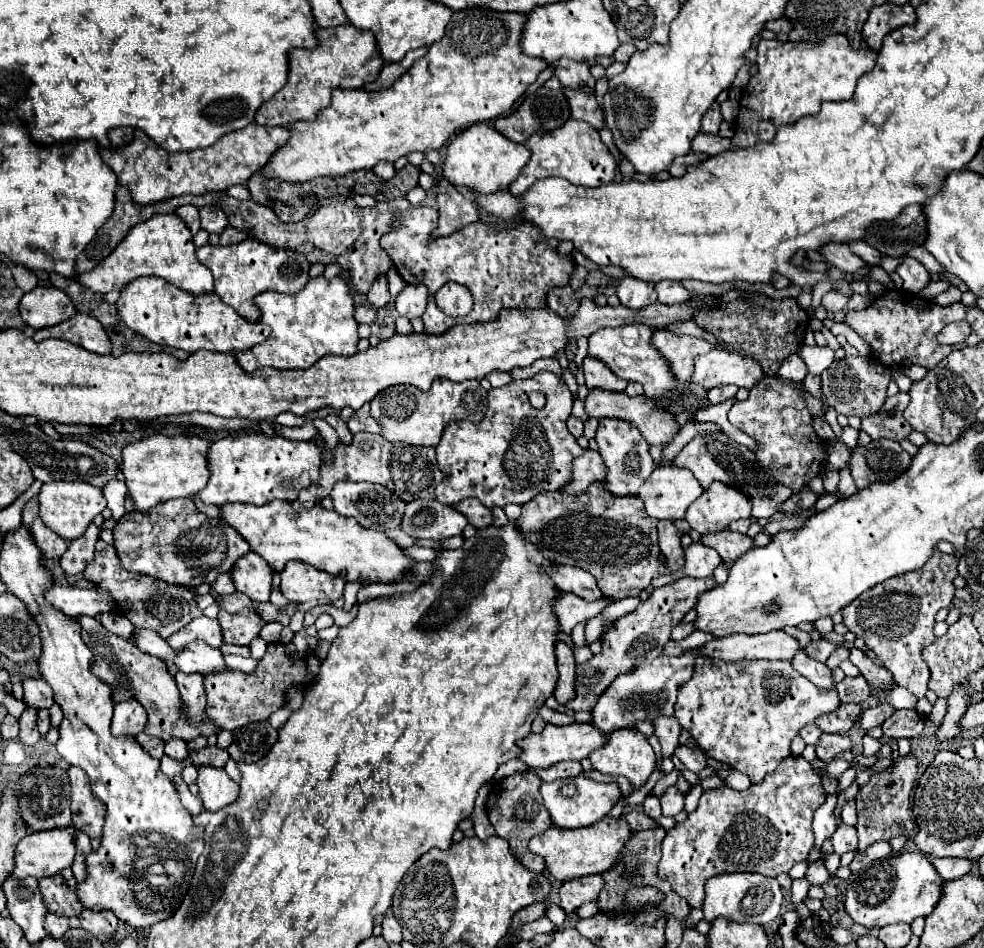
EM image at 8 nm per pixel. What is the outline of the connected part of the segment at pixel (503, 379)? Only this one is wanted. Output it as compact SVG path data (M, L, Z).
M492 371L492 373L486 375L486 379L490 381L492 387L504 387L506 383L512 381L512 377L508 373L502 373L502 371Z

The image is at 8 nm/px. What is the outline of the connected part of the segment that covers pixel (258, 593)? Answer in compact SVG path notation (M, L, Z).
M250 551L232 569L236 591L248 595L252 601L268 601L272 589L272 569L260 555Z

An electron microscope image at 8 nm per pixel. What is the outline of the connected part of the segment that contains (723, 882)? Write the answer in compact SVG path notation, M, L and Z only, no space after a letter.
M724 873L706 881L706 899L702 905L704 919L714 921L724 917L736 923L756 923L768 925L772 923L782 909L782 889L776 879L764 877L758 873Z

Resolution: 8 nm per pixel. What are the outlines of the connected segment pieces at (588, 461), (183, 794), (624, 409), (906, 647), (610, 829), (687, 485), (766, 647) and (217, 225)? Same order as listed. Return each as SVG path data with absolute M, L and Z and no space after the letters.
M586 449L572 461L572 479L562 487L566 495L582 495L592 483L604 481L606 469L598 451Z
M180 783L180 785L178 785L178 793L180 793L180 799L182 799L182 805L184 805L194 817L204 811L204 805L200 803L200 799L198 799L196 795L192 795L192 793L188 791L186 783Z
M590 391L586 401L584 401L584 409L588 417L596 417L596 419L604 419L604 417L612 417L612 419L622 419L632 423L634 427L638 427L638 431L642 433L642 437L656 447L666 447L674 435L680 431L680 425L676 421L676 415L670 413L668 409L660 407L658 403L654 403L654 399L646 397L646 395L636 395L636 397L628 397L626 393L610 393L610 391Z
M936 549L920 571L910 571L908 575L896 575L878 583L842 611L848 631L860 635L866 647L882 661L882 667L892 673L894 681L918 699L926 695L930 679L928 665L922 659L922 649L936 639L932 633L936 613L954 599L952 579L958 575L956 567L956 555L946 555Z
M604 817L600 819L600 823L582 829L572 829L572 831L560 831L556 827L550 827L542 835L532 837L528 849L546 861L546 869L554 879L570 881L570 879L580 879L584 875L604 873L612 869L620 861L622 849L626 847L630 837L632 837L632 829L628 827L628 821L624 817L618 819Z
M676 465L656 467L638 497L646 505L646 513L654 519L684 519L686 509L702 495L702 487L688 469Z
M770 631L764 635L732 633L706 643L700 649L708 657L738 661L738 659L792 659L798 651L798 639L786 631Z
M202 207L200 221L202 229L208 233L220 233L228 227L228 215L220 207Z

